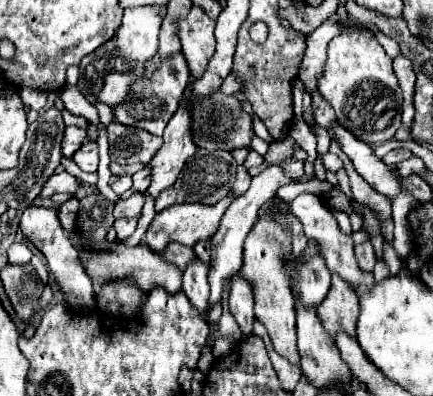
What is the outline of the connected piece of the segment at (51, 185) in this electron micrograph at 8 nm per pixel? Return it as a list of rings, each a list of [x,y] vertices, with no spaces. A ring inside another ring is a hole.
[[[64,170],[64,172],[60,172],[60,174],[52,174],[52,176],[44,182],[42,192],[40,192],[40,198],[50,198],[50,196],[60,194],[60,192],[72,192],[72,194],[76,194],[78,188],[80,188],[78,180]]]

